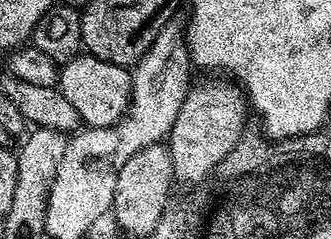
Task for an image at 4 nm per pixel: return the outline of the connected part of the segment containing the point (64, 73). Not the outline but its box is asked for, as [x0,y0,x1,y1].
[56,53,131,127]

